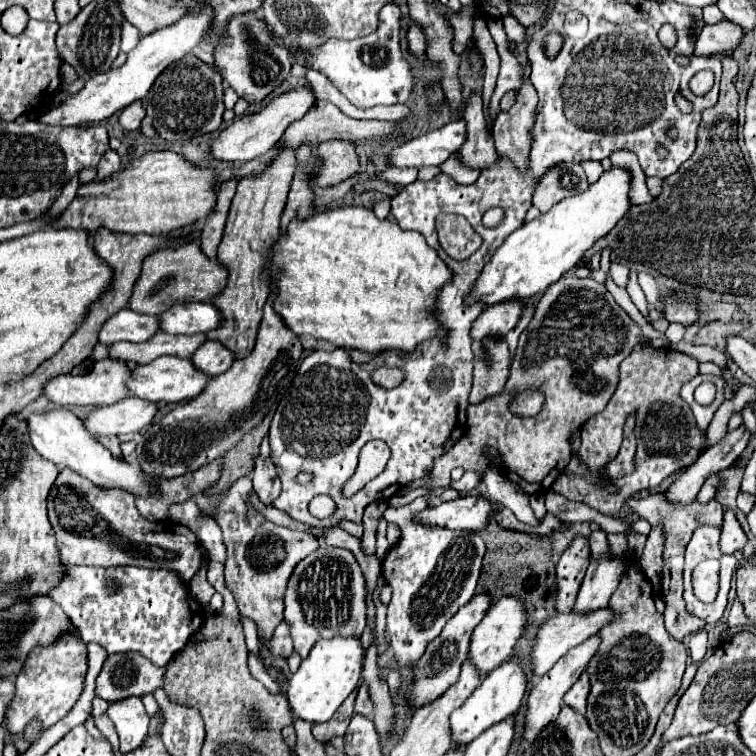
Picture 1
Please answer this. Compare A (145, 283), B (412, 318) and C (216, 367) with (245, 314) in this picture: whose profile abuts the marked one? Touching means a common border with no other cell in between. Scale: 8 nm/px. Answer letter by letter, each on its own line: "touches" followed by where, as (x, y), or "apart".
A: touches (226, 279)
B: touches (270, 261)
C: touches (223, 347)

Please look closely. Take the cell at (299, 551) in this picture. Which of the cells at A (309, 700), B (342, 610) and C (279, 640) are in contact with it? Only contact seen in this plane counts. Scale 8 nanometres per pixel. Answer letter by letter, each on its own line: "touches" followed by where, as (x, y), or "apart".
A: touches (286, 683)
B: touches (290, 577)
C: touches (270, 640)

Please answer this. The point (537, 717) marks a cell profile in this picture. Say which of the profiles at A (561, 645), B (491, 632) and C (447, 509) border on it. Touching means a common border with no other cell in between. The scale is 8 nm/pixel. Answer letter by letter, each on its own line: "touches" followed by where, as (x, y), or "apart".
A: touches (565, 653)
B: apart
C: apart

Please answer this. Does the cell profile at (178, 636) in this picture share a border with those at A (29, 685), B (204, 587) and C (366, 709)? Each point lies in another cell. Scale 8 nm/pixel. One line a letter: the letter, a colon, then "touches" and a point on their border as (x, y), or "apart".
A: touches (80, 636)
B: touches (196, 599)
C: apart

